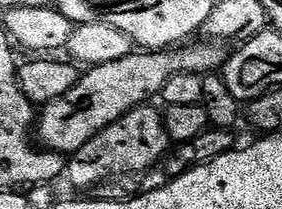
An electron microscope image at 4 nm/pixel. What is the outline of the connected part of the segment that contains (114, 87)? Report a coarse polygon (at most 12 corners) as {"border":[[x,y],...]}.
{"border":[[217,40],[134,52],[44,103],[40,145],[72,156],[179,72],[220,71]]}

